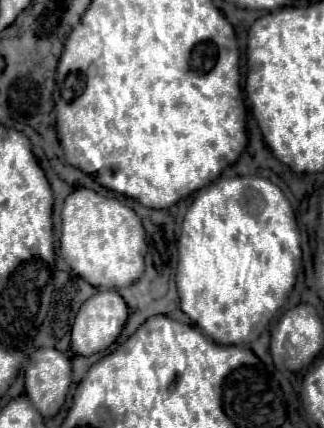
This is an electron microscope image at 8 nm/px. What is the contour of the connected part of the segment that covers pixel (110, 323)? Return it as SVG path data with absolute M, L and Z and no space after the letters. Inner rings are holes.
M99 290L89 300L81 304L81 310L75 316L73 328L71 328L71 350L81 356L91 356L101 350L107 350L123 330L123 324L129 316L125 300L115 290Z

